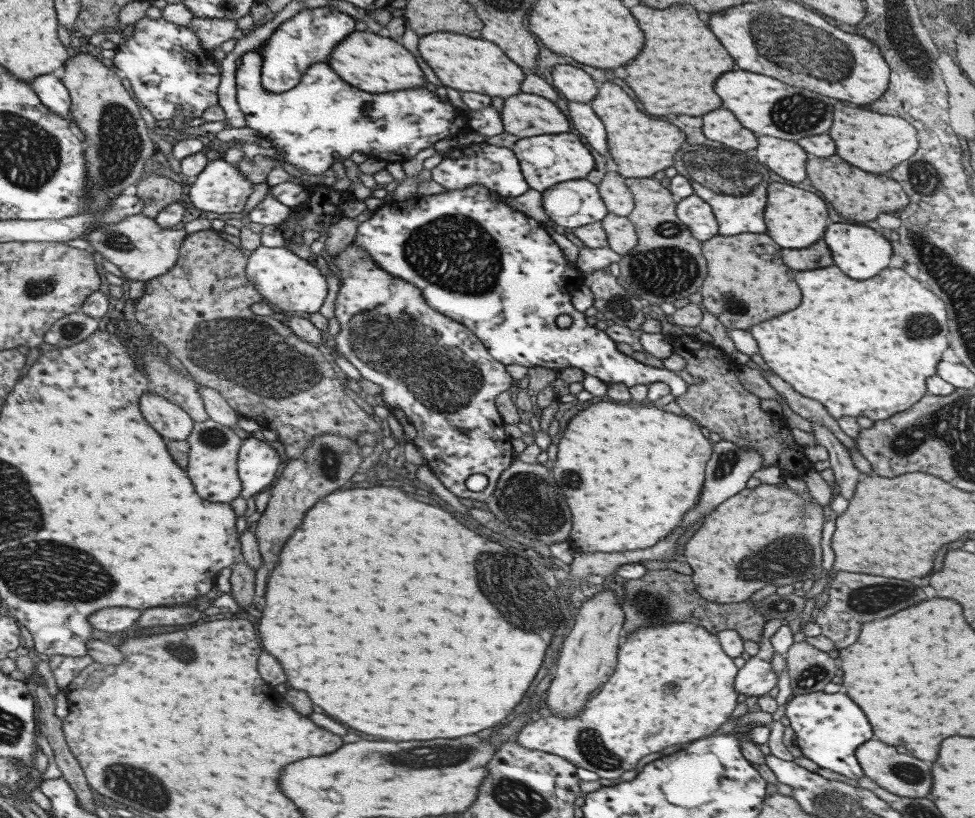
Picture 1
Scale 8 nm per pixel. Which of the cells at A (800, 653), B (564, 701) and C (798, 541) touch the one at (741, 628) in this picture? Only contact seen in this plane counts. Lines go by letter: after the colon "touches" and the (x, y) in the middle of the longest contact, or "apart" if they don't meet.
A: apart
B: touches (623, 619)
C: touches (700, 596)

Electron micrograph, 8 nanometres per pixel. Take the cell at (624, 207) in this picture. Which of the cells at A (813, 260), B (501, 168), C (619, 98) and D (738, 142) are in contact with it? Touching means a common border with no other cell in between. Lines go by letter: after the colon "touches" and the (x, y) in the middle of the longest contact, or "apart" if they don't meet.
A: apart
B: apart
C: touches (620, 175)
D: apart

